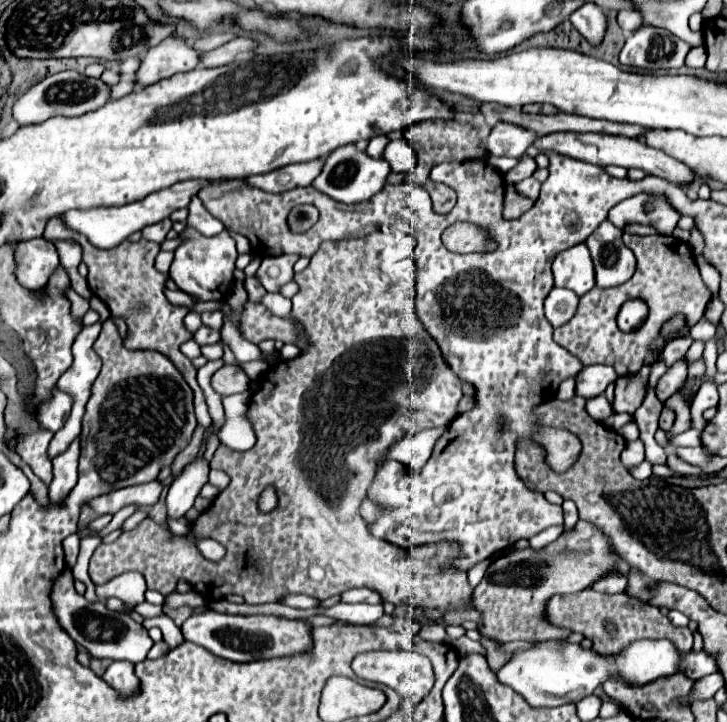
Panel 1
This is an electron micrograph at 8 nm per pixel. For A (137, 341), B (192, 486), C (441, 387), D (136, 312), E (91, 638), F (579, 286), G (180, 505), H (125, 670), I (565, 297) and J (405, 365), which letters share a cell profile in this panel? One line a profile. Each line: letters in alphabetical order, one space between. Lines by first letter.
A D
B G
C J
E
F
H
I

